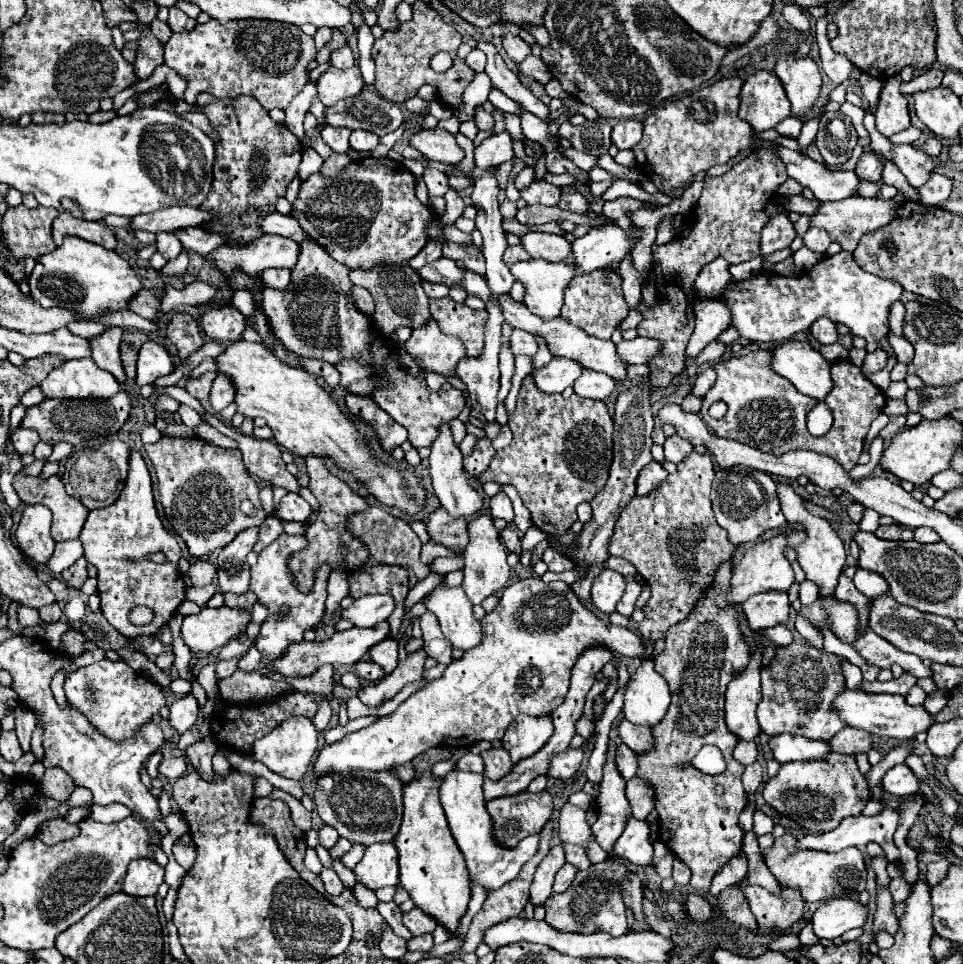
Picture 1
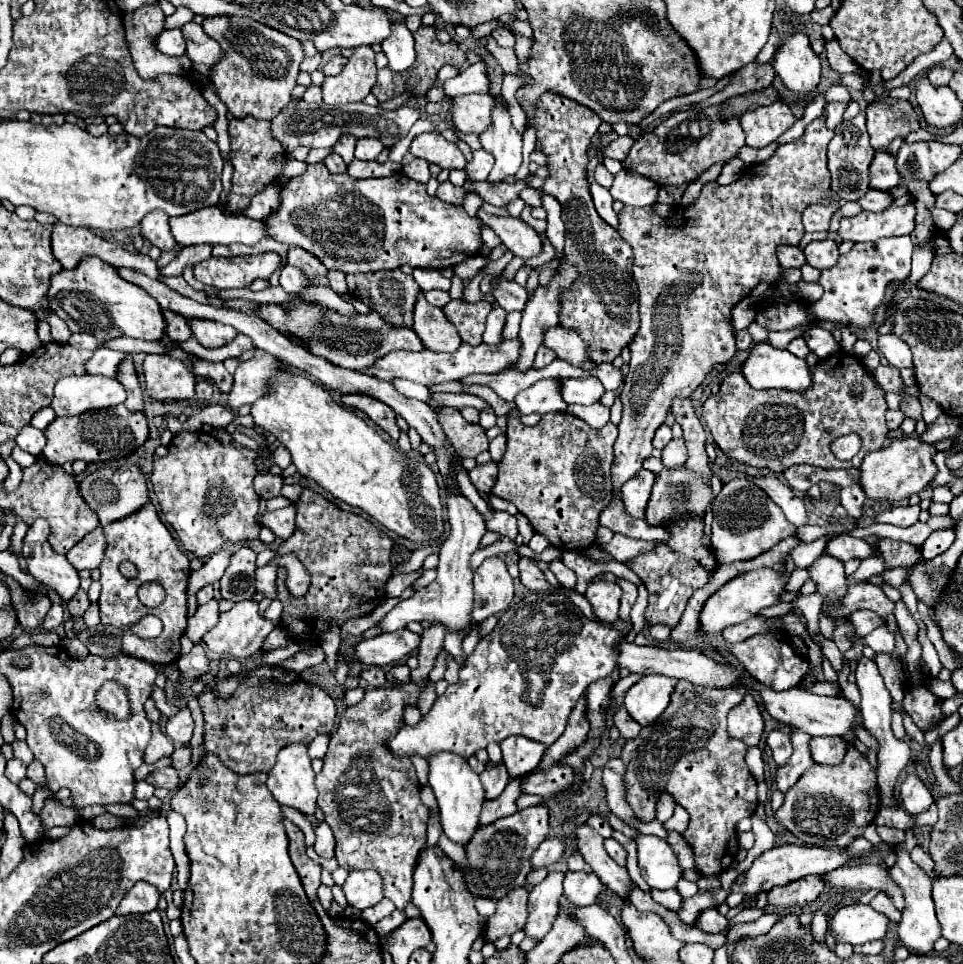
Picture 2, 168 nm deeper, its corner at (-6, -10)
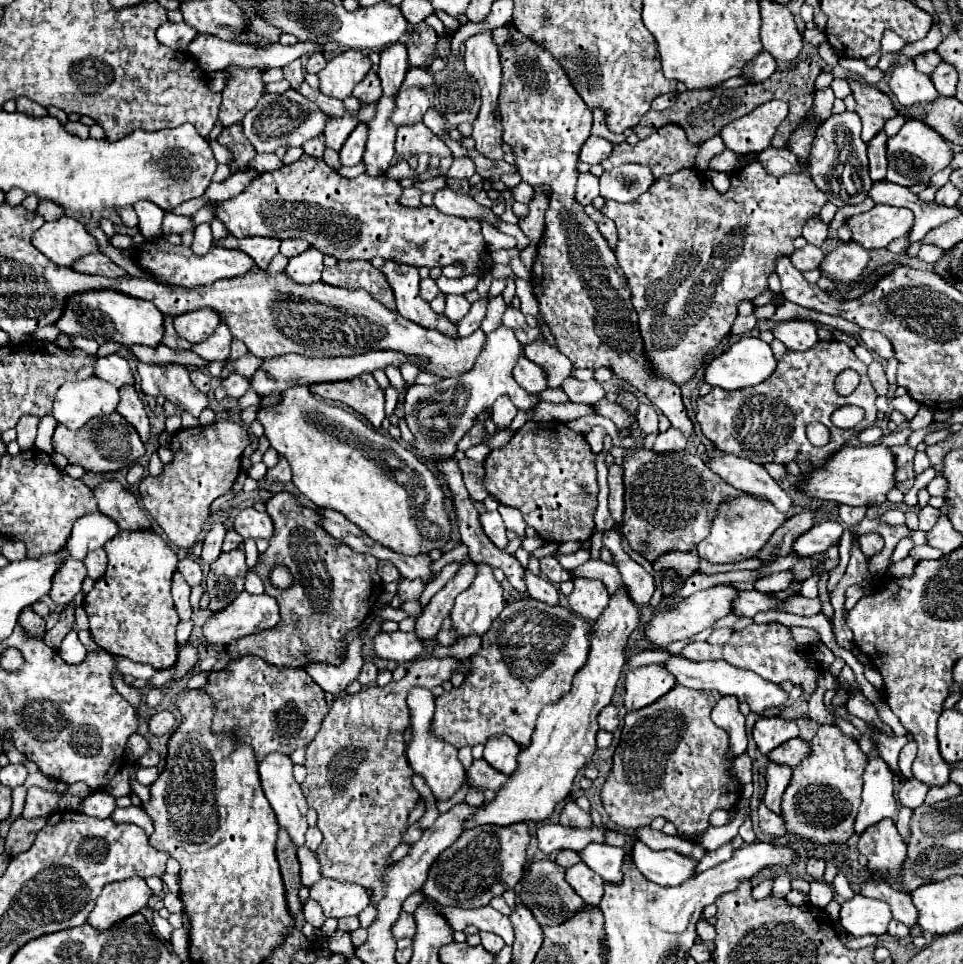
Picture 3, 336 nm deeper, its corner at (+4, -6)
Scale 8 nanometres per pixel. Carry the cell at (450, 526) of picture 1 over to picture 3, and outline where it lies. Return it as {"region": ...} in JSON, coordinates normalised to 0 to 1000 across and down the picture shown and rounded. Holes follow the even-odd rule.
{"region":[[[394,583],[394,598],[398,600],[398,604],[410,604],[410,602],[414,602],[412,589],[408,589],[408,585],[402,585],[402,583]]]}

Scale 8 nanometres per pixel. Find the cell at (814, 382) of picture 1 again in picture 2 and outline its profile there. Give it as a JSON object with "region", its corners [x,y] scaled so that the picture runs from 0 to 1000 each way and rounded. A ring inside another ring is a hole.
{"region":[[[796,355],[784,357],[772,378],[772,390],[786,402],[815,402],[834,407],[842,400],[842,380],[836,371],[828,371],[819,363],[807,363]]]}

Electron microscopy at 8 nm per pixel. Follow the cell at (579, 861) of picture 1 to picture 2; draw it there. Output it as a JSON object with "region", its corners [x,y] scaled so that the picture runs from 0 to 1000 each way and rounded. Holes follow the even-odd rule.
{"region":[[[601,884],[593,886],[589,896],[591,896],[591,905],[614,905],[614,898],[605,892],[605,888],[601,888]]]}

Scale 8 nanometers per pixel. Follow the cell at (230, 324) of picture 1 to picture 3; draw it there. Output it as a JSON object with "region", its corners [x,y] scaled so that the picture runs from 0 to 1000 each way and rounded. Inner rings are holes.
{"region":[[[209,320],[196,326],[182,328],[180,336],[186,349],[196,353],[198,357],[207,357],[215,353],[221,346],[221,342],[227,338],[227,328],[219,320]]]}

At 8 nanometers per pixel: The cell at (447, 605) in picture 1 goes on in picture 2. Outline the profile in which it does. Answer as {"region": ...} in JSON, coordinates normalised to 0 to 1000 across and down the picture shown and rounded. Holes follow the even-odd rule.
{"region":[[[462,502],[462,521],[464,521],[464,541],[466,541],[466,548],[468,548],[468,554],[466,558],[460,562],[458,566],[458,573],[456,573],[456,587],[454,587],[454,600],[443,608],[443,610],[437,610],[435,614],[431,614],[425,622],[418,622],[414,624],[391,649],[398,654],[398,656],[410,656],[414,651],[421,651],[425,645],[439,645],[443,643],[445,647],[460,647],[464,651],[464,656],[479,656],[483,651],[489,651],[491,649],[491,643],[489,643],[489,631],[491,631],[491,595],[487,591],[487,579],[489,575],[495,571],[502,554],[506,552],[506,546],[504,546],[504,535],[483,517],[483,512],[477,508],[477,510],[468,510],[468,506],[464,506]]]}

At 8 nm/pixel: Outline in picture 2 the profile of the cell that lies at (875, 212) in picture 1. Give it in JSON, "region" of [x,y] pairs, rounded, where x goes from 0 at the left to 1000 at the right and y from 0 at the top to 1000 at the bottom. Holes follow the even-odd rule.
{"region":[[[925,214],[921,220],[894,220],[890,224],[873,226],[871,245],[884,251],[909,251],[923,245],[940,245],[950,239],[950,214]]]}

